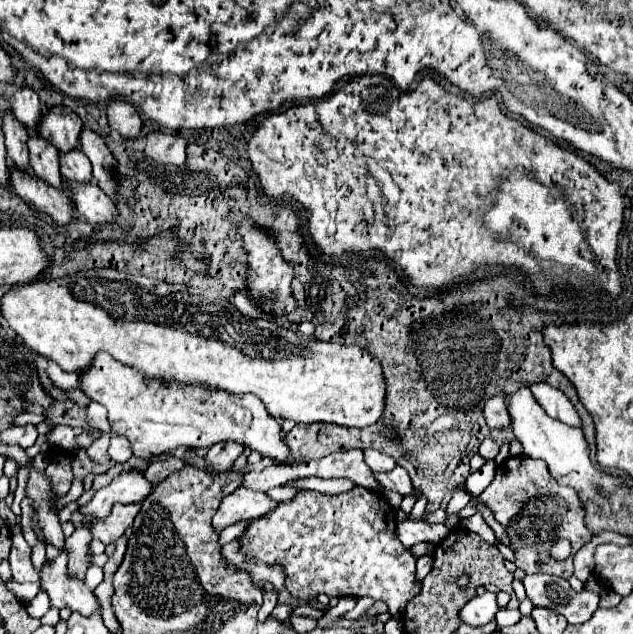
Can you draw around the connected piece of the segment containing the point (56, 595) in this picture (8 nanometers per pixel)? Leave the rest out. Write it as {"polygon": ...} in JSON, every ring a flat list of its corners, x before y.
{"polygon":[[62,552,58,558,46,560,40,570,40,584,50,598,50,604,54,608,70,608,72,612,80,612,82,616,100,612,96,596,86,588,82,580,74,580,68,574,66,564,68,560]]}

